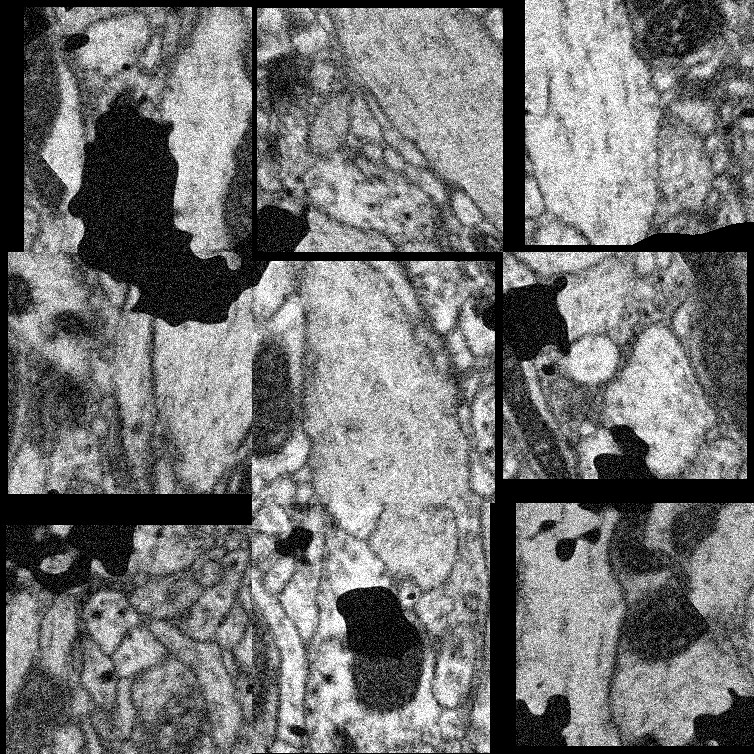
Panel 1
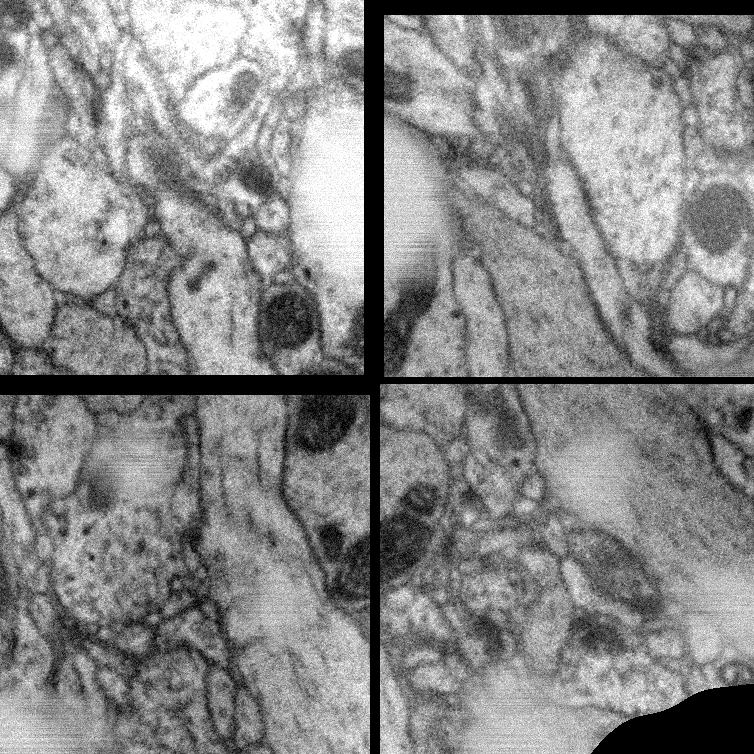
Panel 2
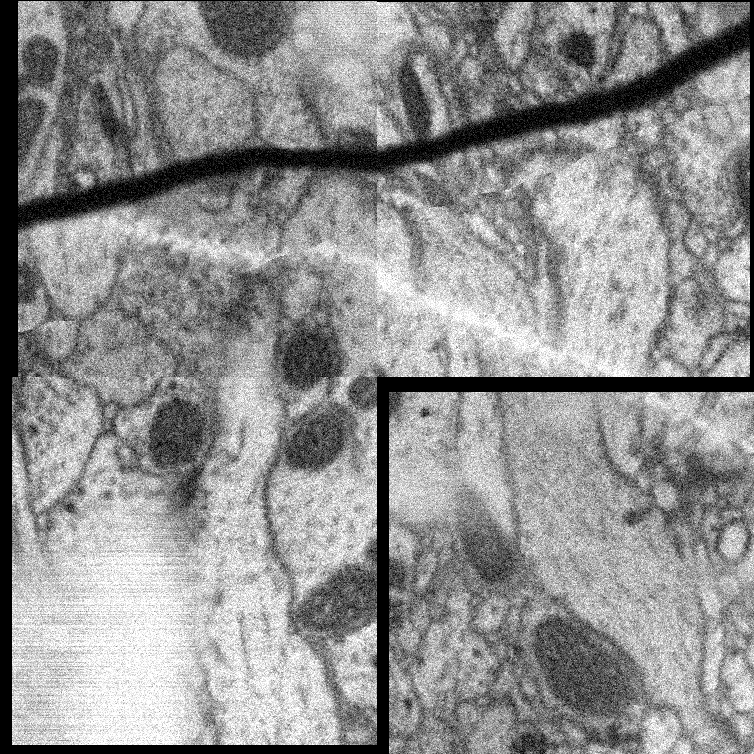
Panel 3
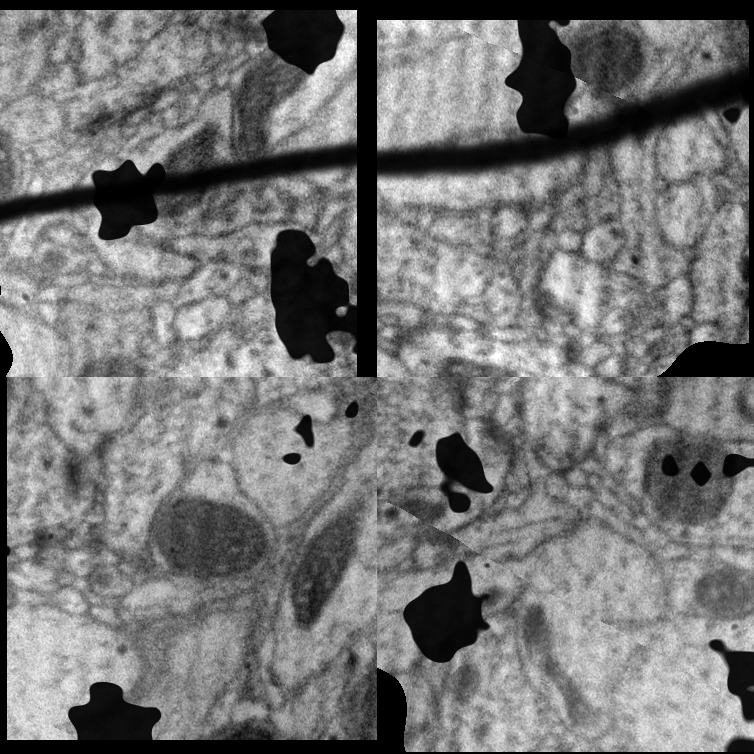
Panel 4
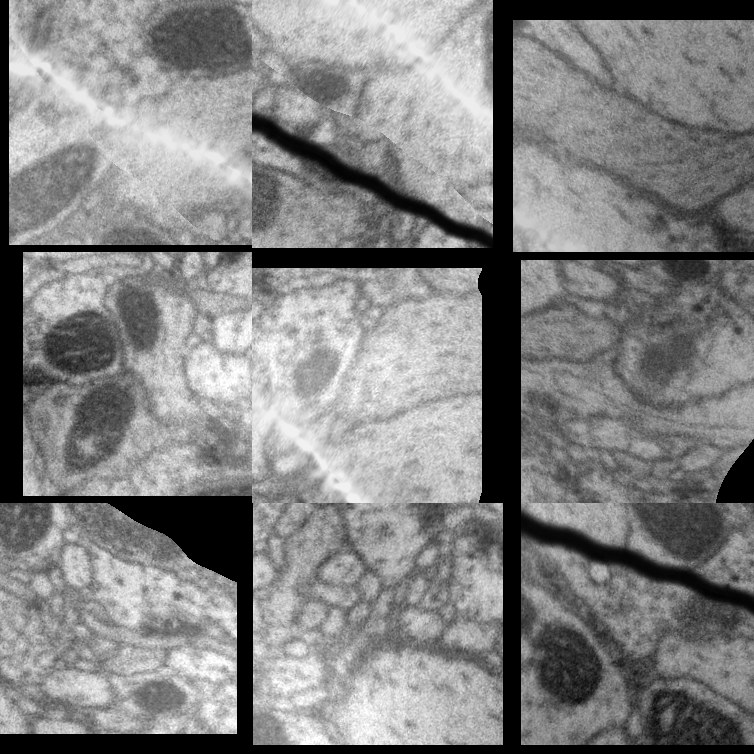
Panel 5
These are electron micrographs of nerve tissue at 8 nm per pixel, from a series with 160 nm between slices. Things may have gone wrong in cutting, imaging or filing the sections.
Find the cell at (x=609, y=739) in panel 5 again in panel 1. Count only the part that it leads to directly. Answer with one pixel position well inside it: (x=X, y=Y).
(x=590, y=361)

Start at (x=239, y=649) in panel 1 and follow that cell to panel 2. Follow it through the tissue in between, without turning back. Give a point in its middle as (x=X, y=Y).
(x=249, y=727)

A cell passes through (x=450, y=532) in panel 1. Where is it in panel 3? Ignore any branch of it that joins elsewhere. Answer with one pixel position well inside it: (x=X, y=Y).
(x=114, y=357)

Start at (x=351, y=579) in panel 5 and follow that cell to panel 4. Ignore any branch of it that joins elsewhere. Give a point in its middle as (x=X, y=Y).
(x=601, y=245)

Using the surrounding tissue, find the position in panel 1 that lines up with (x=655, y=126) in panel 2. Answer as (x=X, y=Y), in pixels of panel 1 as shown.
(x=228, y=365)

